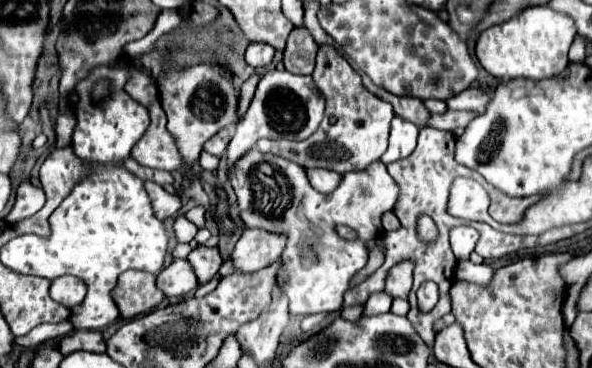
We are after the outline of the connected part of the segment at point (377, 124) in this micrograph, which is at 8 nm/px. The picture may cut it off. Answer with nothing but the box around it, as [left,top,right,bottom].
[256,45,394,173]

